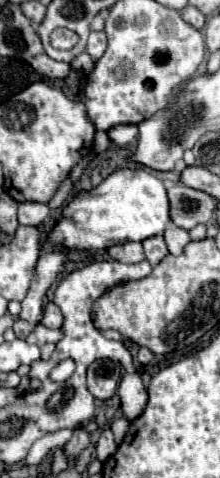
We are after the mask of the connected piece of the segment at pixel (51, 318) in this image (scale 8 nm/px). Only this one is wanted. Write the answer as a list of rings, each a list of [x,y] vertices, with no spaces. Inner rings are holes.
[[[49,303],[41,323],[45,327],[49,327],[49,329],[61,329],[61,325],[63,325],[63,313],[61,313],[61,309],[55,303]]]

